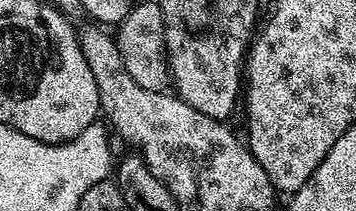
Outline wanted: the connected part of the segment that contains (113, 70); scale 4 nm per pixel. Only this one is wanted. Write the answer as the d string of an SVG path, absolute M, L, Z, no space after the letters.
M89 24L84 31L80 31L81 51L87 60L87 68L91 68L91 76L95 76L95 84L99 88L101 114L104 121L111 127L112 133L129 142L129 146L136 148L141 143L141 126L173 126L173 118L181 114L181 110L191 109L173 92L148 90L139 88L135 80L131 80L131 72L123 64L123 56L117 47L116 37L108 29L97 24Z

